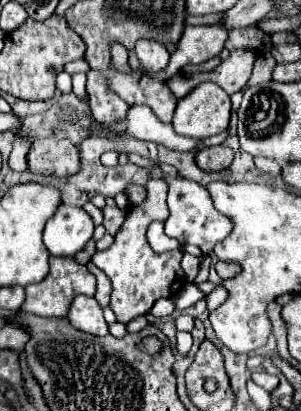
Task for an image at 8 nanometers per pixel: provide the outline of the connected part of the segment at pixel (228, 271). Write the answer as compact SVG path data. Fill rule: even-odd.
M219 261L215 265L215 269L217 269L221 279L231 279L231 277L235 277L241 271L241 265L239 263L223 263L223 261Z

